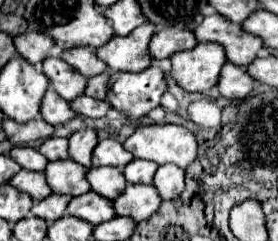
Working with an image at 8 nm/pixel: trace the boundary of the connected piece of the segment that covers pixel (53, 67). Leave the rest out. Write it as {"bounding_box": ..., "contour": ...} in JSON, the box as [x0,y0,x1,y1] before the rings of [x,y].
{"bounding_box":[42,57,86,101],"contour":[[[48,57],[42,61],[42,73],[48,77],[50,87],[66,101],[76,99],[84,93],[86,77],[70,69],[68,63],[62,63],[58,57]]]}

